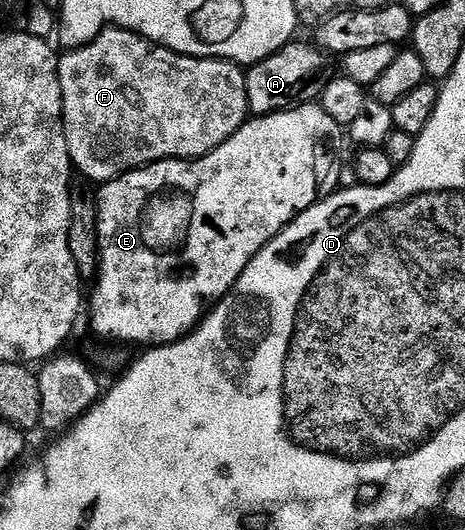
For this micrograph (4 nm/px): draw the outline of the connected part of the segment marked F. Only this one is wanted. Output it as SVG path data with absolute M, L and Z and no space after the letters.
M106 27L94 41L80 45L78 49L68 50L58 60L57 66L59 67L59 83L63 91L63 119L65 120L65 138L69 148L69 158L73 160L78 174L82 173L87 180L97 181L96 183L113 181L116 177L121 177L133 169L143 169L145 166L153 164L154 161L206 157L210 151L217 149L227 139L231 139L231 135L235 135L235 131L242 129L245 122L251 117L242 66L212 57L188 57L182 53L174 53L164 45L154 45L152 41L145 40L138 33L131 33L120 27Z

